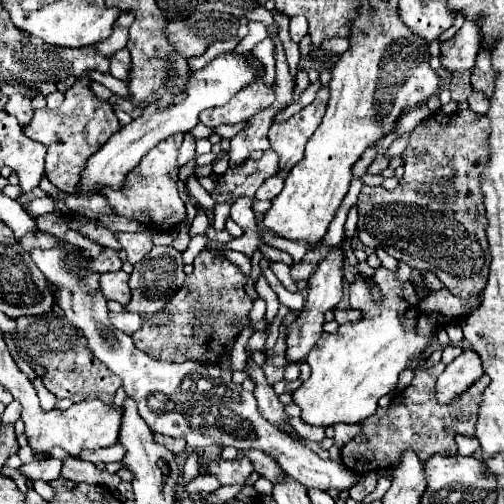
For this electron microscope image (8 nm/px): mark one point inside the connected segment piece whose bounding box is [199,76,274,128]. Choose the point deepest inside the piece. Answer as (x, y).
(246, 103)

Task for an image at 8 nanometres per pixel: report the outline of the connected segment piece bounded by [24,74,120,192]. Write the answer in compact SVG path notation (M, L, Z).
M82 74L74 86L66 92L66 98L56 110L36 110L30 126L26 126L26 134L46 146L46 178L62 192L78 192L82 170L86 168L86 160L100 148L104 142L120 130L120 122L114 114L110 102L98 100L88 88L90 78Z

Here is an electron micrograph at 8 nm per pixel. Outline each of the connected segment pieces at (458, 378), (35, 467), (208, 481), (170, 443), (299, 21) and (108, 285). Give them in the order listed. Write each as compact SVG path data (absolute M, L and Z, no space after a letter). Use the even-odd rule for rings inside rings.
M464 350L438 376L438 382L436 382L438 402L450 404L460 394L464 394L482 374L484 374L484 370L482 370L482 362L480 362L478 354L474 350Z
M50 458L50 460L40 460L40 462L32 462L32 464L26 464L20 468L20 472L30 478L30 480L44 480L44 482L50 482L54 478L60 476L60 468L62 468L64 460L56 460L56 458Z
M200 474L198 478L194 478L186 486L188 494L214 494L218 488L220 488L218 480L216 478L210 478L210 476L204 476L204 474Z
M154 434L154 440L162 446L166 446L172 454L184 452L184 446L186 446L186 442L182 442L182 438L172 438L172 436L164 436L164 434Z
M292 16L288 28L290 28L290 38L292 38L292 42L296 42L296 44L308 34L308 22L306 22L304 16Z
M106 272L100 274L100 292L108 300L116 300L122 306L130 302L130 288L128 288L128 274L126 272Z

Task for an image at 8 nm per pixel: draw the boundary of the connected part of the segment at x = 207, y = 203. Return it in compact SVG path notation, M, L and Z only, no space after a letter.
M195 177L190 178L187 182L187 187L196 200L207 210L213 212L215 202L209 193L200 185Z

